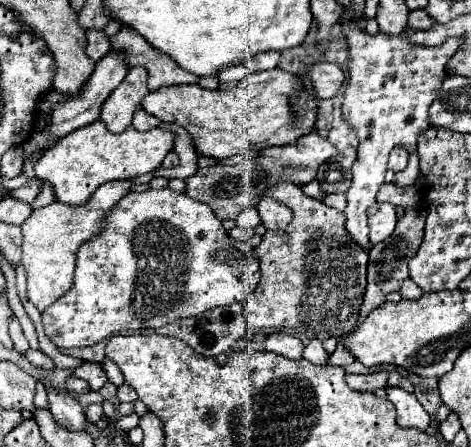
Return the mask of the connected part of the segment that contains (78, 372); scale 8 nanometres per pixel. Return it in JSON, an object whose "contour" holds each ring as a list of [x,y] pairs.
{"contour":[[[83,363],[71,375],[79,377],[79,379],[85,379],[89,383],[91,391],[99,391],[107,383],[107,375],[105,375],[105,371],[97,363]]]}

